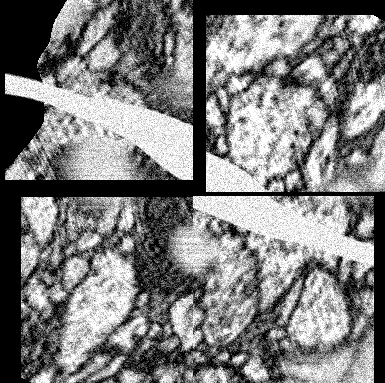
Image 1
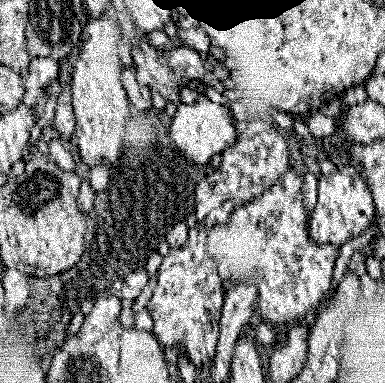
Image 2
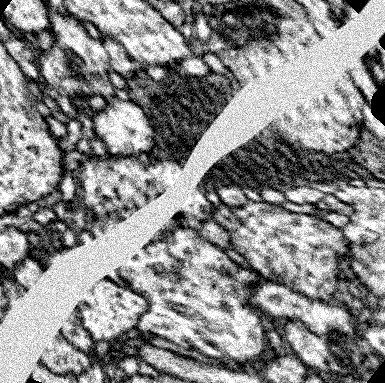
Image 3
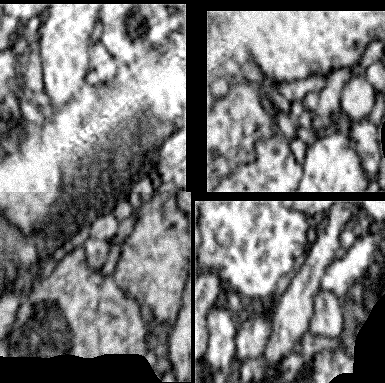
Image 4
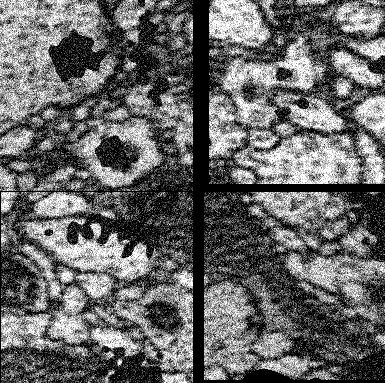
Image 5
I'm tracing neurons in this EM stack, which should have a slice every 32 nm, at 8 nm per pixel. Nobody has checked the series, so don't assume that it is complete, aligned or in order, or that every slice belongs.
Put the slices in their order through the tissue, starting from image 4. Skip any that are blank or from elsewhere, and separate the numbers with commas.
4, 3, 2, 1, 5

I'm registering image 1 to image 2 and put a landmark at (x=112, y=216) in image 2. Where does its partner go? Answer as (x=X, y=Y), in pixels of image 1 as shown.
(x=155, y=224)

